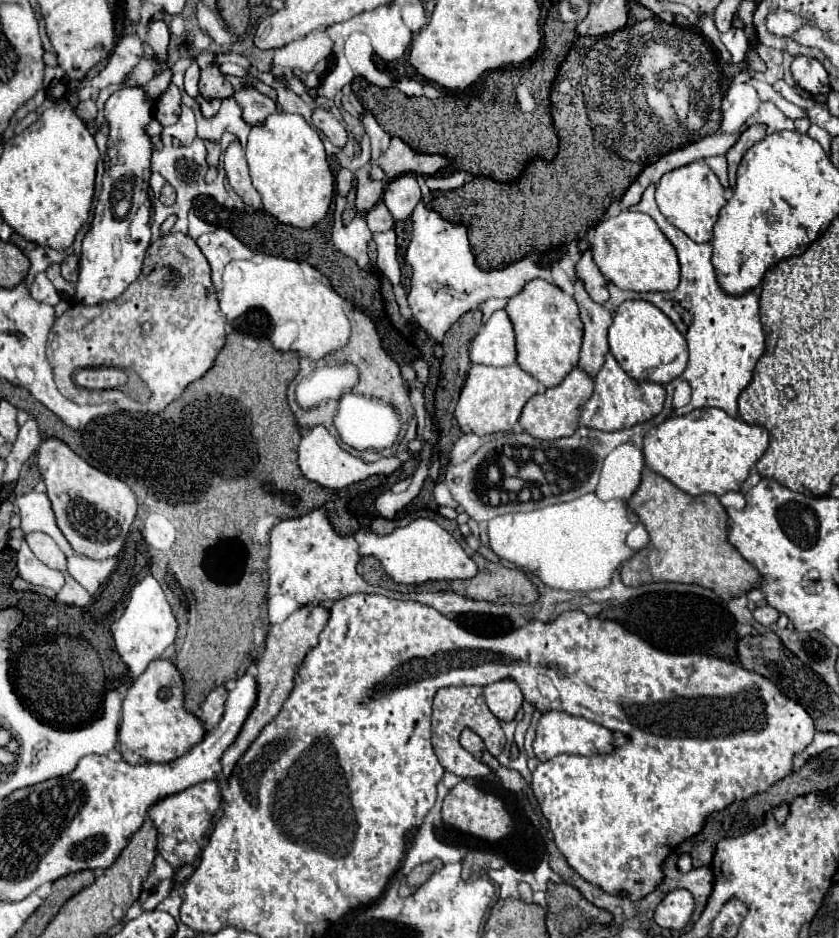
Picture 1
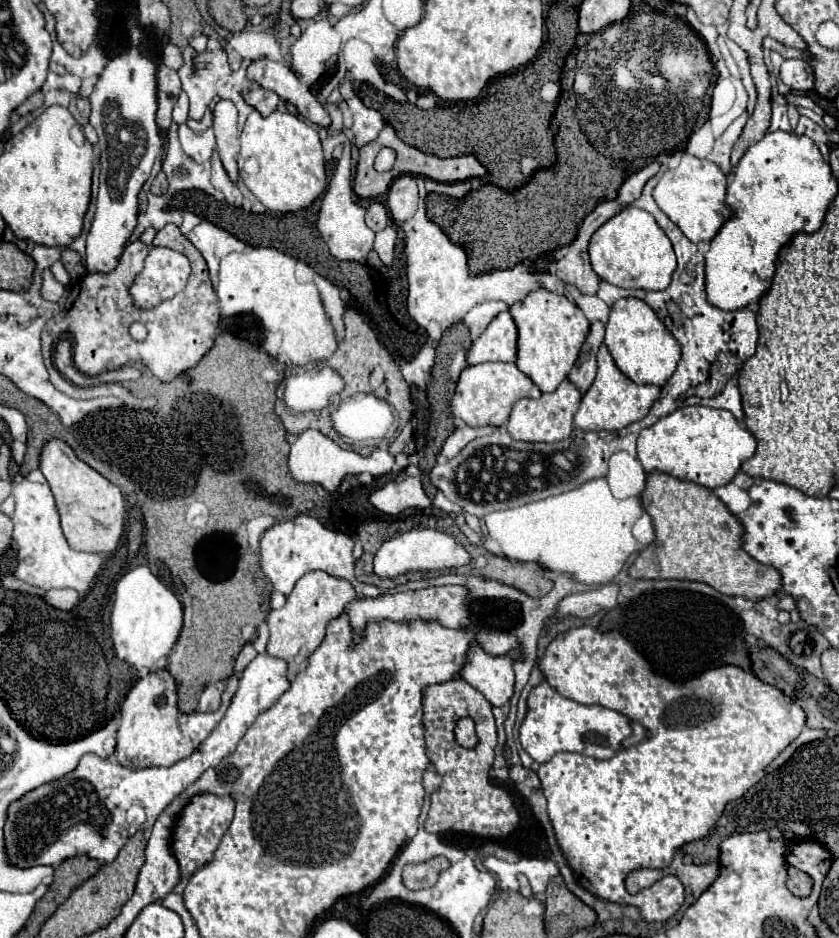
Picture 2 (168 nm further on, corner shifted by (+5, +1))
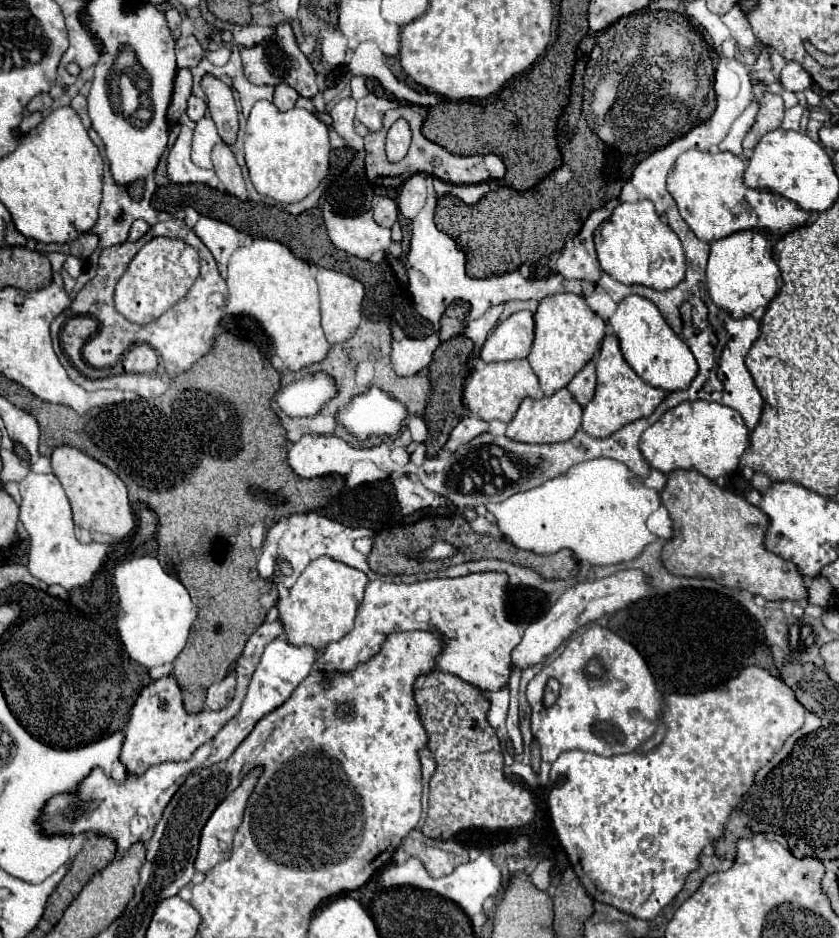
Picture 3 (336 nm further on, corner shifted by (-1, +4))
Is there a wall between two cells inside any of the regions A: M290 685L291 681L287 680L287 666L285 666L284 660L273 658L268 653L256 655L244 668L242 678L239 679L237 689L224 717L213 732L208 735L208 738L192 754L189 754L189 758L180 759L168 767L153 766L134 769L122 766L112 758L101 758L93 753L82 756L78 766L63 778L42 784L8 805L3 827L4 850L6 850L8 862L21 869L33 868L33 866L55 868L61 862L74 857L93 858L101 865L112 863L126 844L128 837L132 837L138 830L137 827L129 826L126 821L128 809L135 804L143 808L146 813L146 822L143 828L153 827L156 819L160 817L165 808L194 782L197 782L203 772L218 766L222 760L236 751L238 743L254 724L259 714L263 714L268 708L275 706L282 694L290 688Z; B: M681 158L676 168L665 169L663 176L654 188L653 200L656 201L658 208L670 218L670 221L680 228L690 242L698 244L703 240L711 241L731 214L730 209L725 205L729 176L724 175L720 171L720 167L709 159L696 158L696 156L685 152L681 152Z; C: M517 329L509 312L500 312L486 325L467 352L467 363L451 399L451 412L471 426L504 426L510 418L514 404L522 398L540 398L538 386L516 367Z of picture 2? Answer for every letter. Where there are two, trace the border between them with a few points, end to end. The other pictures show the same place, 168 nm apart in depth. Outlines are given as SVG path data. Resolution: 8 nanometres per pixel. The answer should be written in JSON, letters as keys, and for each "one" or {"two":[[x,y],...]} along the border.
{"A":"one","B":"one","C":{"two":[[514,363],[485,361],[469,365]]}}

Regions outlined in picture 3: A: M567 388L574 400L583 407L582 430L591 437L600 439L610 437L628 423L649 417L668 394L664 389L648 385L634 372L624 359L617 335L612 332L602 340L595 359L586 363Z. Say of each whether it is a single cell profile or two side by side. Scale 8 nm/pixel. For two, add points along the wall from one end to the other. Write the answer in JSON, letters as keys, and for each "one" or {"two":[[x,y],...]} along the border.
{"A":{"two":[[594,359],[595,389],[583,408]]}}

